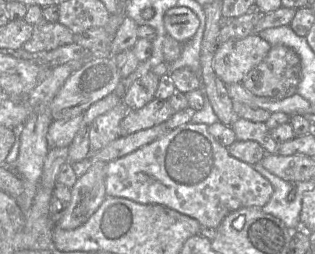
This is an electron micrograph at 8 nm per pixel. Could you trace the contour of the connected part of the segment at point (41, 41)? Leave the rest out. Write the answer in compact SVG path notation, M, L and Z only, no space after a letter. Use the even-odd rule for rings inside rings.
M43 20L34 26L32 37L23 45L31 55L38 55L74 42L74 33L60 22Z

